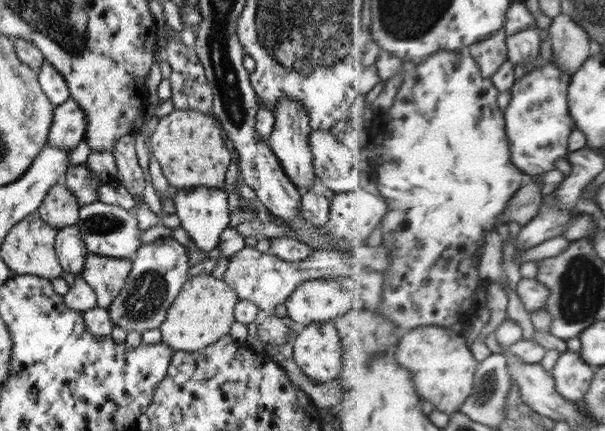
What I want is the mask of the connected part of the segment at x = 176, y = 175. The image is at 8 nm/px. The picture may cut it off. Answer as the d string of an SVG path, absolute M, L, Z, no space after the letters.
M175 107L169 114L159 118L150 139L153 156L159 161L163 176L167 178L173 190L189 189L196 186L224 188L226 172L232 161L229 150L225 147L221 136L221 127L213 115L193 109L179 109Z

